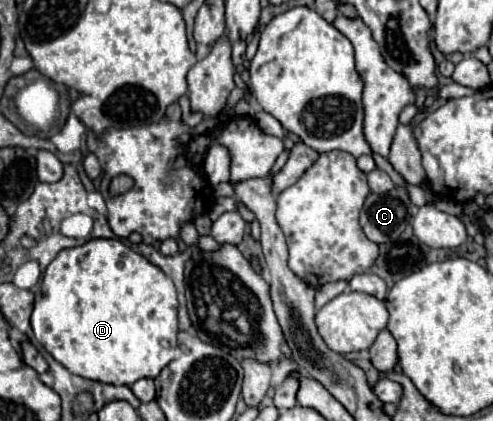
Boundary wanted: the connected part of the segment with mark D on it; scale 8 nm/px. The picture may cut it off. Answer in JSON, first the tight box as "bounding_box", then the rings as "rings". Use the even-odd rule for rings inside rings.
{"bounding_box":[32,238,178,384],"rings":[[[92,238],[86,244],[78,248],[68,248],[62,250],[46,268],[42,288],[40,288],[40,298],[34,302],[34,312],[32,312],[32,328],[36,334],[36,340],[60,362],[64,364],[72,374],[78,374],[82,378],[94,380],[94,382],[104,382],[104,384],[134,384],[140,378],[156,378],[160,370],[174,358],[174,348],[176,348],[176,334],[178,334],[178,300],[176,300],[176,288],[174,282],[152,262],[148,262],[142,254],[130,250],[126,244],[120,240],[108,240],[108,238]]]}

